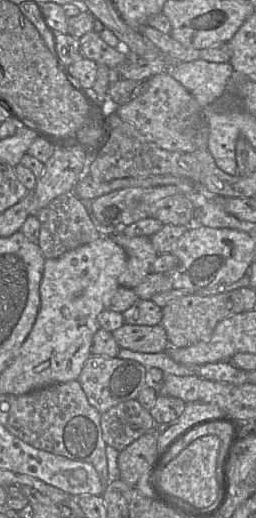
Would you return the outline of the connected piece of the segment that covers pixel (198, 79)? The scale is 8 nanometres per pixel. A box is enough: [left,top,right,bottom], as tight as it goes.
[166,58,235,107]

